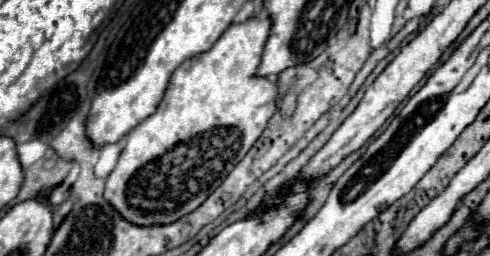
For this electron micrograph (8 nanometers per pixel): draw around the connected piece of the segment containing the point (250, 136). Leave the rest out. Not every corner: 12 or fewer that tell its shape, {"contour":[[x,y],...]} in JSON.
{"contour":[[270,19],[228,27],[128,133],[104,199],[198,209],[276,111]]}

